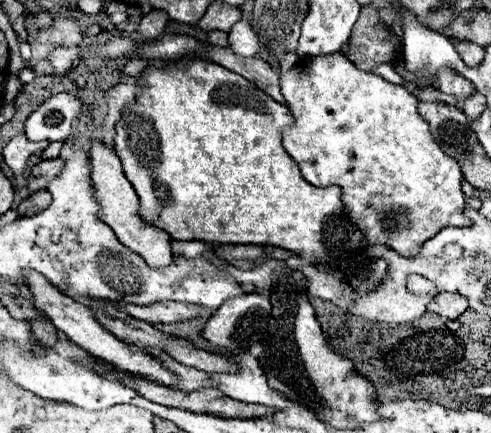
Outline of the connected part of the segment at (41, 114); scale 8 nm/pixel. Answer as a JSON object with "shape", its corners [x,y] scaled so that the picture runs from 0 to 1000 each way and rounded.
{"shape":[[[114,217],[94,231],[53,277],[53,314],[65,328],[130,328],[143,314],[147,282],[159,273],[167,240],[147,217]]]}

